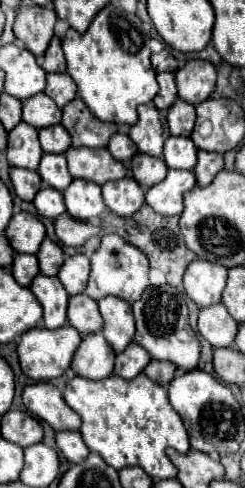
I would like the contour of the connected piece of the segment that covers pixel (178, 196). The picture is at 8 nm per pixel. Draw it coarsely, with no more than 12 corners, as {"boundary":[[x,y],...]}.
{"boundary":[[168,171],[146,191],[160,215],[180,215],[182,195],[196,185],[192,171]]}

